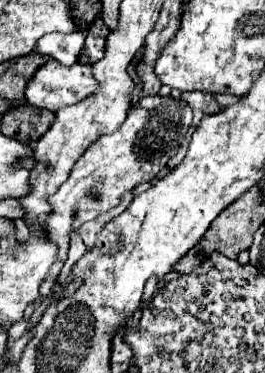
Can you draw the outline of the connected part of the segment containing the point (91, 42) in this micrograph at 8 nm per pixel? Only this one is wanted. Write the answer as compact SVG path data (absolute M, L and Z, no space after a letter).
M95 19L95 23L91 23L91 27L87 29L87 37L85 37L83 51L79 55L79 63L83 65L97 63L103 57L107 35L109 35L109 29L103 23L103 19Z

